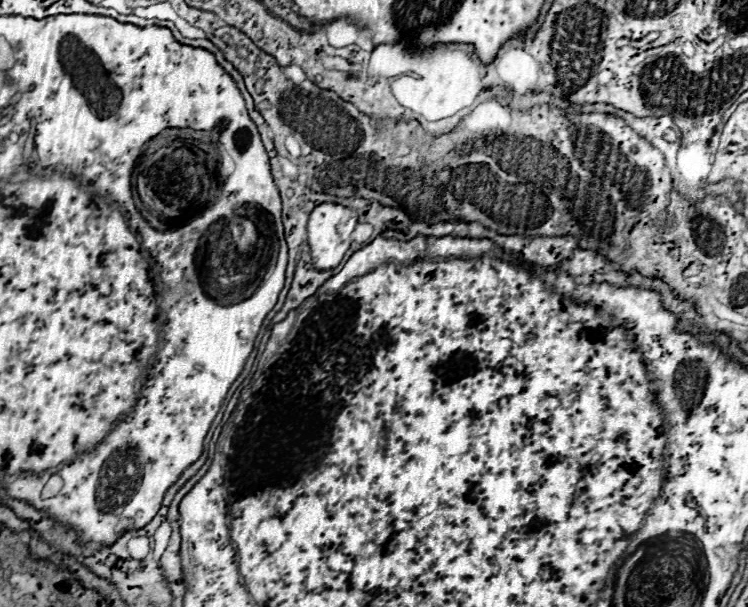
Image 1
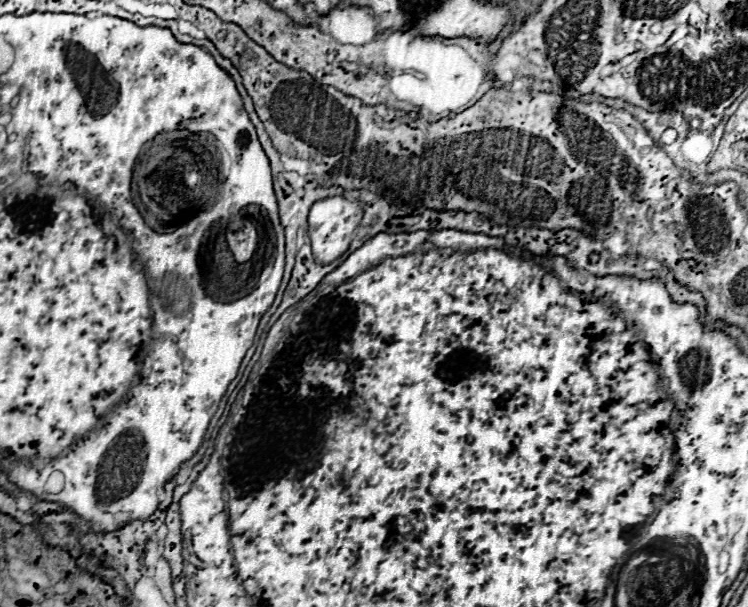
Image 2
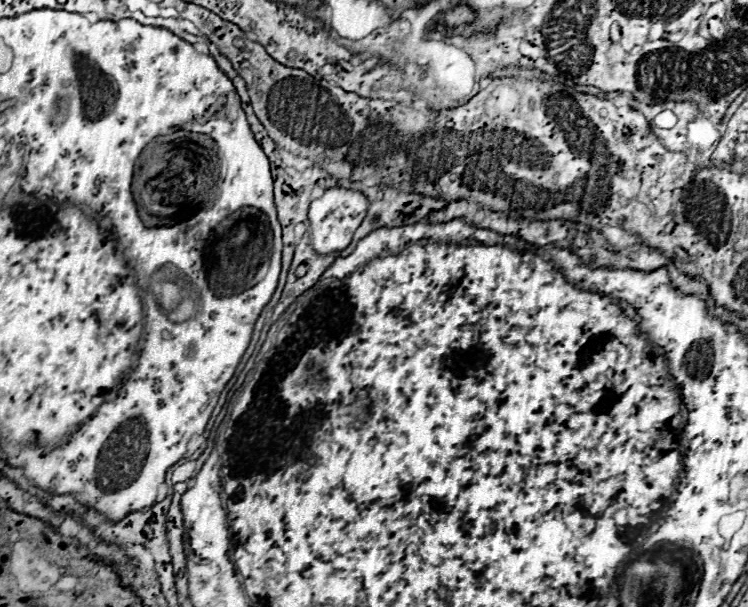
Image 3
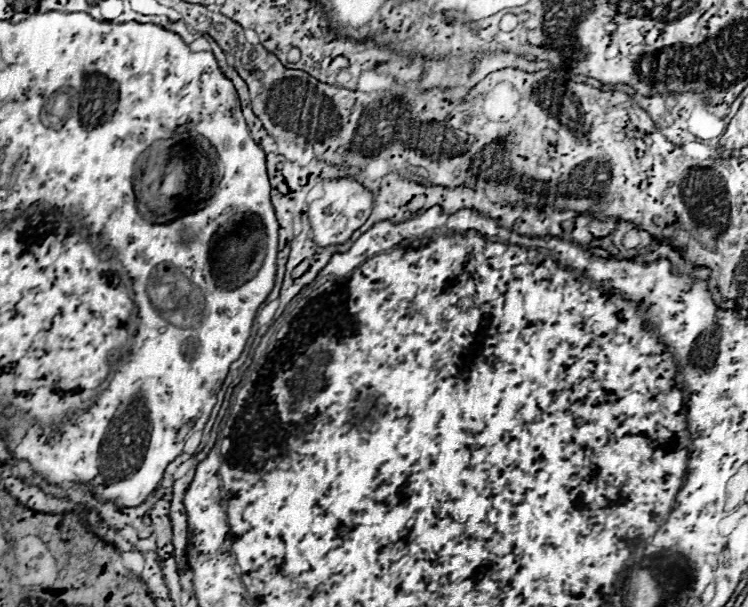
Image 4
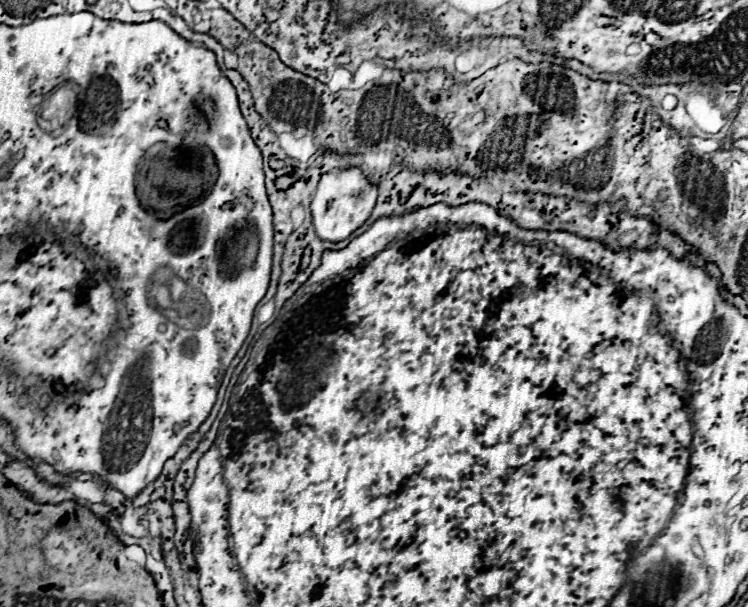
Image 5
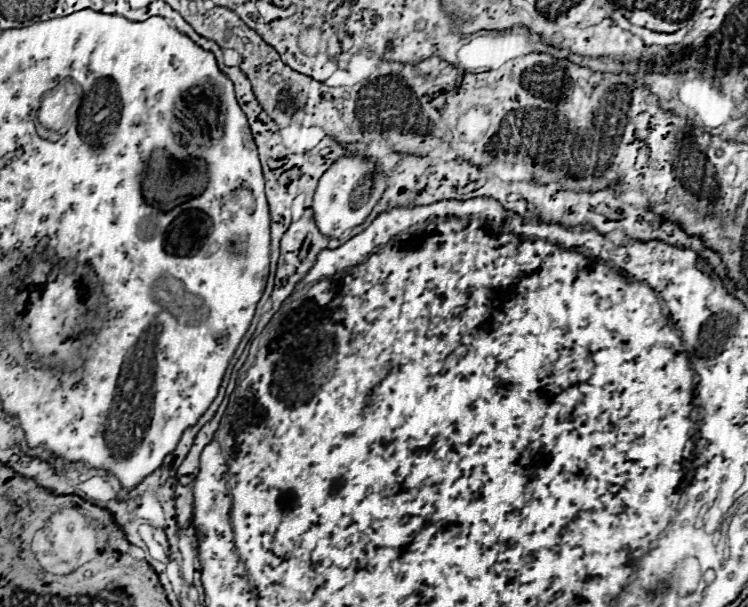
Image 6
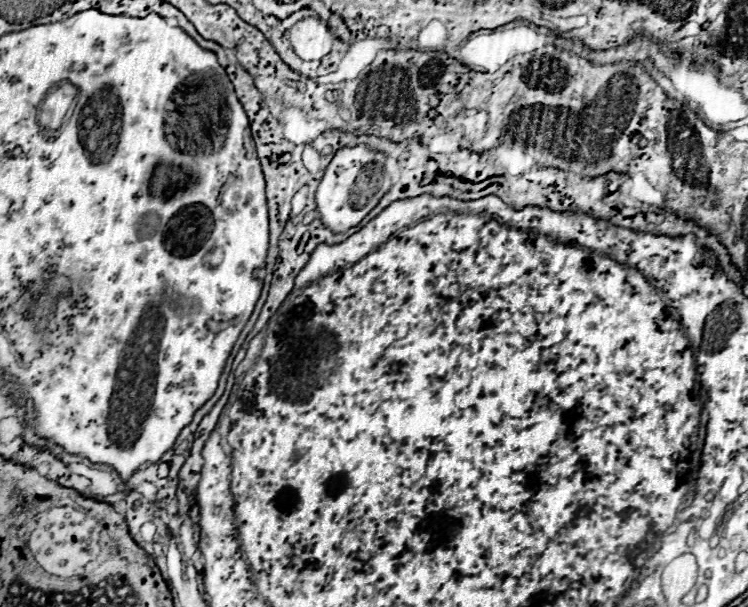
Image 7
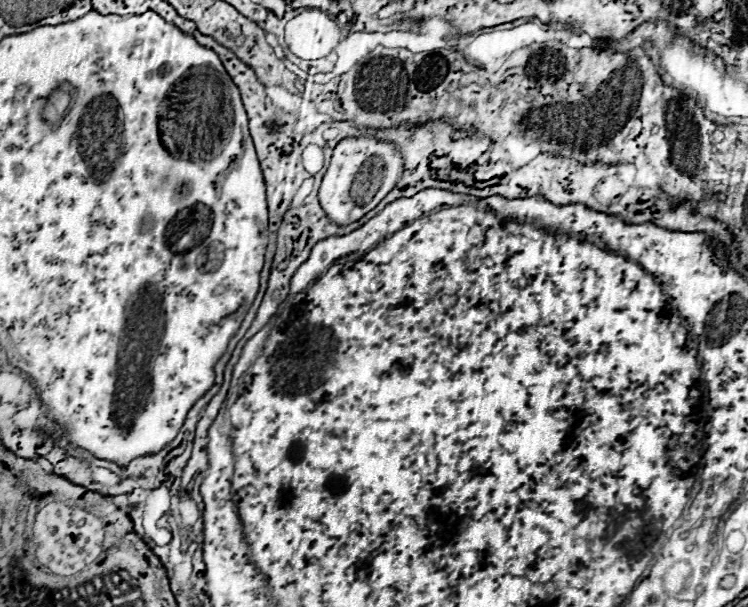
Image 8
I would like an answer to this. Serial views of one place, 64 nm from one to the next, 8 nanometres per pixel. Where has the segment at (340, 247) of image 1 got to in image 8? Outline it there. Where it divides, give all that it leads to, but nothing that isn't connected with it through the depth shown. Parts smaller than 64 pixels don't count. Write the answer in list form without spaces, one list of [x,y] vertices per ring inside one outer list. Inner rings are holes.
[[[346,138],[334,148],[330,166],[318,190],[318,200],[334,224],[348,226],[368,214],[396,186],[400,176],[402,158],[392,144],[372,138]]]

